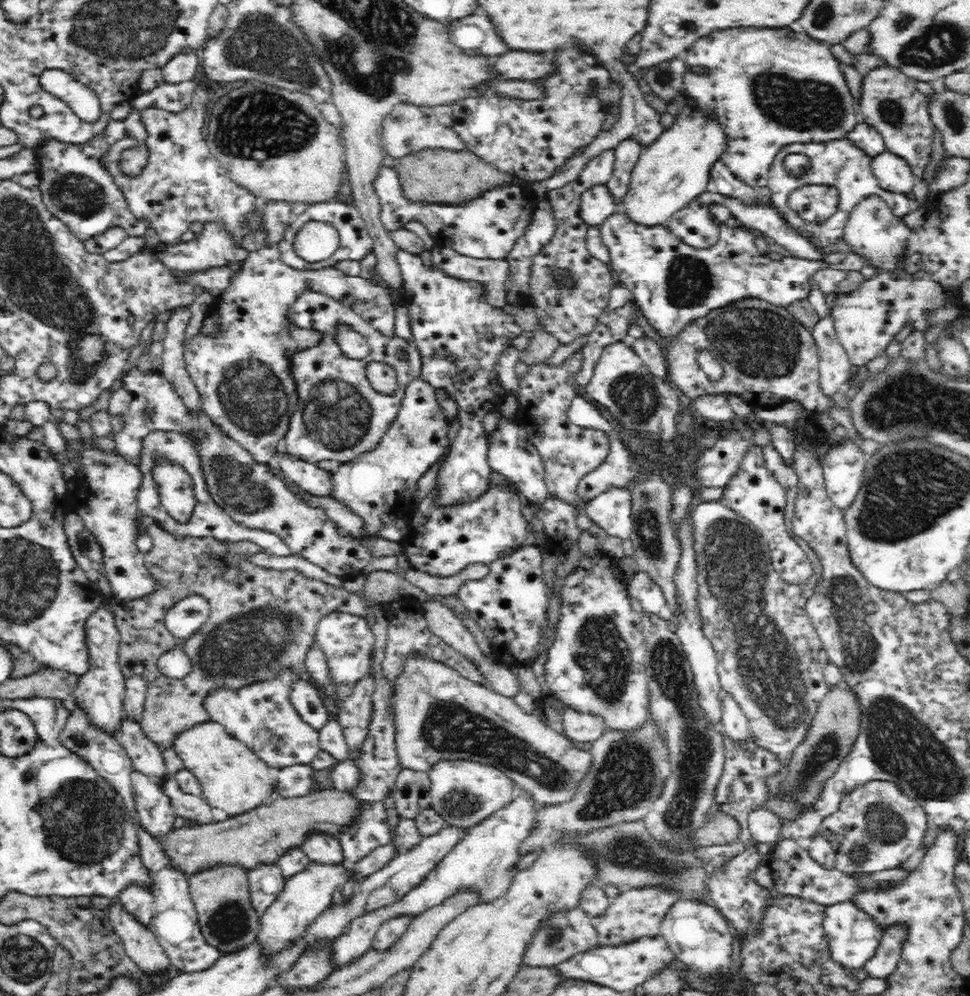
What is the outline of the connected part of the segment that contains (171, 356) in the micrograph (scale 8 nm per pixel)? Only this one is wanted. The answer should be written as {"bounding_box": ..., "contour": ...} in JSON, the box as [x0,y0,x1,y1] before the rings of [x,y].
{"bounding_box":[159,305,202,410],"contour":[[[184,305],[173,308],[172,314],[165,324],[166,332],[162,339],[164,350],[161,356],[163,363],[159,371],[164,375],[167,385],[176,389],[178,395],[182,395],[186,405],[192,410],[198,410],[202,408],[202,400],[189,377],[184,360],[184,332],[192,318],[188,307],[188,305]]]}

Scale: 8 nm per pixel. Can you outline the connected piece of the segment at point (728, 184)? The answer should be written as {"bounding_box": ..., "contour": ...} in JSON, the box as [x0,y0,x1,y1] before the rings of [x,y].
{"bounding_box":[706,159,762,203],"contour":[[[720,159],[710,166],[706,190],[726,196],[738,197],[747,203],[762,199],[758,195],[757,188],[744,184]]]}

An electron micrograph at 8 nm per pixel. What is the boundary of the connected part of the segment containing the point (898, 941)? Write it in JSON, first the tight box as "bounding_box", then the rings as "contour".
{"bounding_box":[862,928,906,980],"contour":[[[894,928],[884,934],[874,956],[862,965],[867,978],[885,980],[894,972],[898,966],[905,934],[906,931],[902,928]]]}

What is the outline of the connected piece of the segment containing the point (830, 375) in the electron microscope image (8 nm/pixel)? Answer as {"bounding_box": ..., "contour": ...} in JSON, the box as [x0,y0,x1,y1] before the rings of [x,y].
{"bounding_box":[811,312,853,399],"contour":[[[830,312],[811,328],[819,352],[818,384],[822,394],[830,399],[836,392],[844,390],[853,365],[835,330],[834,317]]]}

